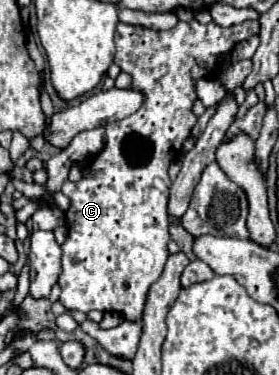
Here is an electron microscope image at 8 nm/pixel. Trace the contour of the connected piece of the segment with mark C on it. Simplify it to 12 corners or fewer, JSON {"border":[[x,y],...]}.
{"border":[[117,26],[145,100],[65,182],[67,310],[141,320],[195,84],[259,34]]}

